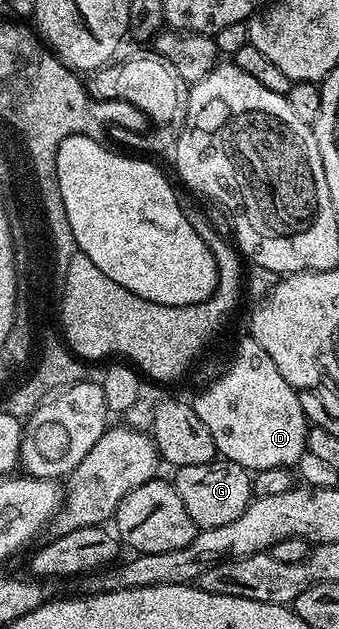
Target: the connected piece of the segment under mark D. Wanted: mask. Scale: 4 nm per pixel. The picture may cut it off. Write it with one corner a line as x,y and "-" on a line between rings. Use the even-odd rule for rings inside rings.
243,338
238,344
238,353
234,361
226,368
223,376
218,376
198,397
192,400
196,414
200,414
200,422
208,426
208,434
212,434
215,453
223,460
236,462
251,473
270,472
273,468
290,468
301,456
307,455
306,434
308,421
300,406
298,392
280,370
276,370
276,362
264,354
264,350
252,339

